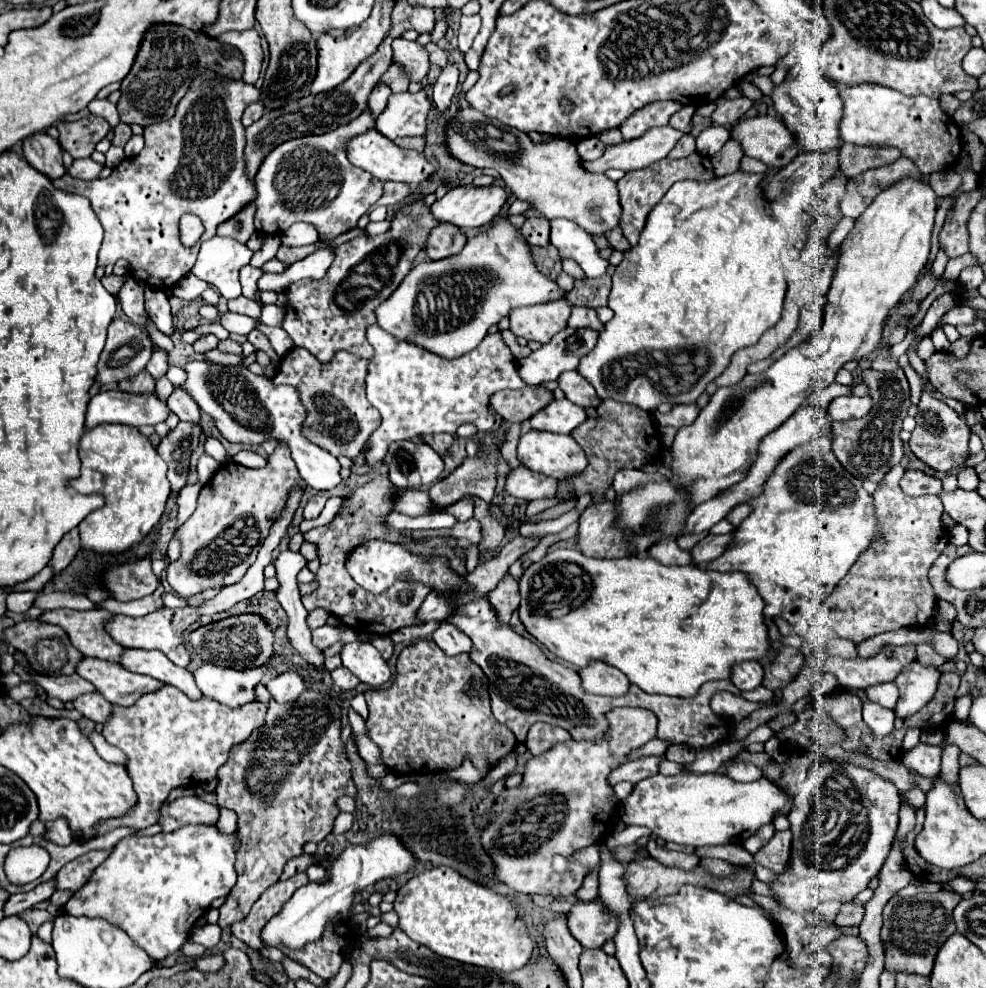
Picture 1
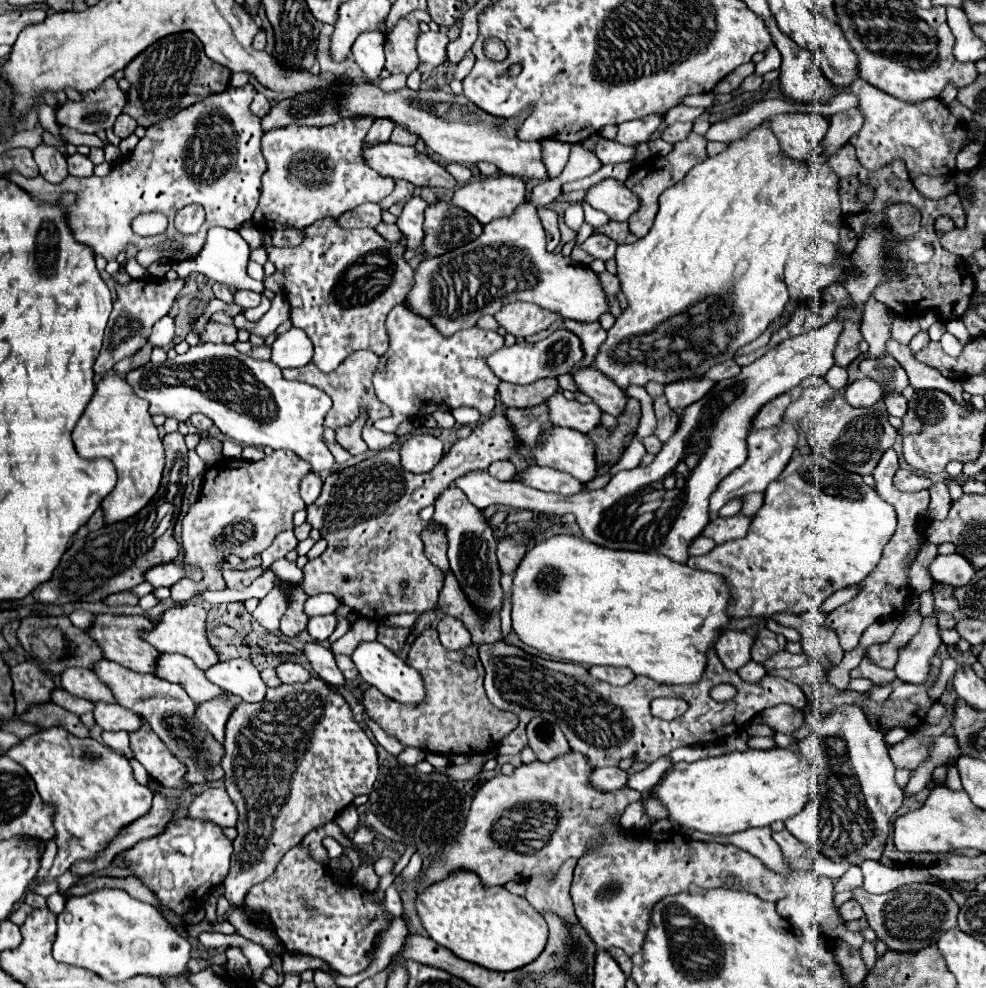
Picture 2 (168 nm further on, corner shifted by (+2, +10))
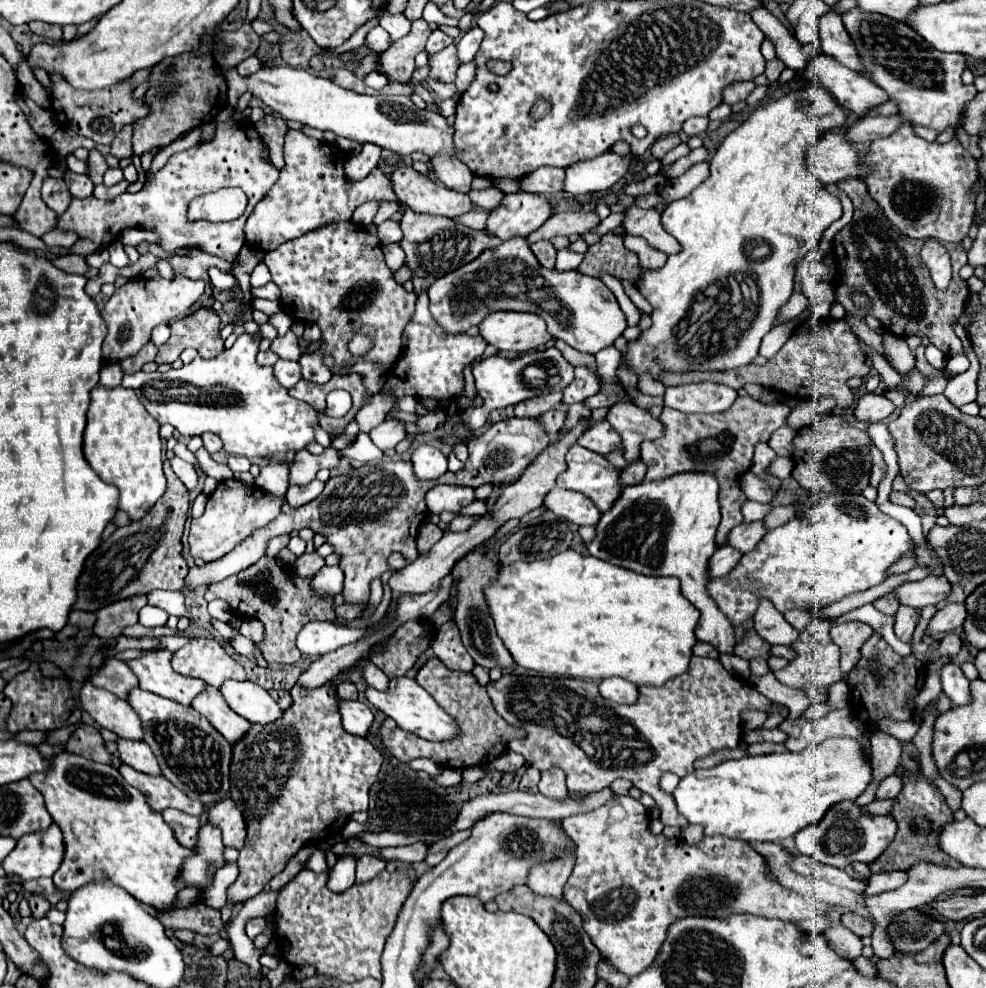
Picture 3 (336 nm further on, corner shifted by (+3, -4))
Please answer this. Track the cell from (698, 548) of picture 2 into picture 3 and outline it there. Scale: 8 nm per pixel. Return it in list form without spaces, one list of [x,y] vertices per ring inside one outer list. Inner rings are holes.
[[[719,546],[709,558],[709,576],[727,574],[737,564],[737,558],[741,558],[741,554],[737,554],[731,546]]]

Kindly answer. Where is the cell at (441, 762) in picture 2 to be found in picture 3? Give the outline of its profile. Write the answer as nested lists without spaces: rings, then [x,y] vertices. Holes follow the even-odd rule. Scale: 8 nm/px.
[[[443,768],[441,774],[437,774],[433,778],[437,784],[441,786],[455,786],[461,782],[461,770],[453,770],[453,768]]]

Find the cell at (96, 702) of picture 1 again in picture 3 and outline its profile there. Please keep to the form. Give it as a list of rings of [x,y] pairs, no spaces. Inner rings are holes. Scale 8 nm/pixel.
[[[117,738],[115,742],[117,742],[119,754],[121,754],[121,762],[133,766],[135,770],[147,772],[147,774],[161,774],[157,760],[145,742],[127,740],[127,738]]]

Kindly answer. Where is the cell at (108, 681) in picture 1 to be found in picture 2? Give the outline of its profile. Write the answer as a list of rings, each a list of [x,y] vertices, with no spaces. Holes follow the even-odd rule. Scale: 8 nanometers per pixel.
[[[110,660],[98,662],[94,672],[112,688],[118,704],[146,718],[152,732],[156,732],[156,736],[166,744],[166,748],[170,748],[172,756],[178,756],[178,760],[186,764],[188,782],[208,784],[208,782],[218,782],[224,778],[224,770],[220,766],[220,760],[224,756],[224,746],[218,740],[214,740],[214,736],[210,736],[204,724],[194,716],[196,704],[190,700],[186,690],[182,690],[182,686],[162,680],[158,676],[130,672]]]

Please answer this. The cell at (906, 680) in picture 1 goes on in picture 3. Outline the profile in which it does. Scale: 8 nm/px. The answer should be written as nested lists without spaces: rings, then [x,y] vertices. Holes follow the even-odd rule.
[[[953,604],[937,610],[937,614],[929,620],[929,626],[925,634],[941,634],[943,630],[955,630],[963,624],[965,620],[965,606],[963,604]]]

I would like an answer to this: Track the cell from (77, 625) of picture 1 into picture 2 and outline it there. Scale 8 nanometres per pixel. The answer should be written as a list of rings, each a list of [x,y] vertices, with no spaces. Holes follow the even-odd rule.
[[[100,614],[96,616],[96,622],[90,630],[86,630],[94,640],[98,640],[104,658],[122,664],[124,668],[130,668],[134,672],[154,672],[154,660],[158,660],[158,650],[152,644],[146,644],[146,640],[140,640],[138,632],[146,632],[152,628],[152,622],[142,616],[112,616],[112,614]]]

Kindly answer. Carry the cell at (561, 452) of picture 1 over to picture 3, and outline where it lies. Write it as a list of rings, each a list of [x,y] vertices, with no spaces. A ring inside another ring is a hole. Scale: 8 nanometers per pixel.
[[[573,444],[565,456],[567,470],[557,476],[559,488],[569,488],[585,494],[601,512],[609,510],[621,494],[621,470],[613,468],[605,456]]]

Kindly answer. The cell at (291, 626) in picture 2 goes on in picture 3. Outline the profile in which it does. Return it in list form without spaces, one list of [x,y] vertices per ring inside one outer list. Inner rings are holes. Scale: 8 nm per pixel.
[[[265,556],[257,560],[253,566],[241,570],[239,574],[209,584],[205,598],[227,600],[235,616],[259,618],[265,624],[265,640],[261,642],[261,652],[267,662],[279,662],[279,664],[299,662],[301,652],[295,646],[295,638],[307,622],[315,622],[315,620],[333,622],[337,618],[333,612],[331,598],[329,602],[325,602],[309,594],[309,578],[301,578],[291,568],[281,568],[273,558],[265,558]]]

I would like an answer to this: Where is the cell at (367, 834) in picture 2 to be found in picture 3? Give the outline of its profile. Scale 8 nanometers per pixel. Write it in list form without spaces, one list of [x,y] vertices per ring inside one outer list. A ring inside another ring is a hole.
[[[415,842],[415,844],[399,846],[399,848],[381,848],[379,856],[383,860],[387,860],[387,862],[395,862],[395,860],[401,860],[401,862],[421,862],[425,858],[425,850],[427,850],[425,842]]]

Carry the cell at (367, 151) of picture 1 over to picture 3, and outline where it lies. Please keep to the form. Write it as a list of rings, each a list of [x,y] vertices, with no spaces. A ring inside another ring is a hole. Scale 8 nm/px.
[[[397,166],[389,174],[389,180],[397,200],[411,206],[417,214],[439,214],[457,218],[471,210],[471,200],[467,194],[449,190],[435,180],[421,176],[411,166]]]

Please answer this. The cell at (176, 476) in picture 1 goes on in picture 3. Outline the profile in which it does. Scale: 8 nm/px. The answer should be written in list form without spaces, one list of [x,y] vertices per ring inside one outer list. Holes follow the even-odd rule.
[[[167,458],[163,460],[163,470],[167,476],[167,492],[157,500],[153,510],[149,510],[145,518],[131,522],[129,526],[117,528],[85,560],[85,568],[77,580],[77,600],[73,604],[73,610],[97,612],[103,606],[133,598],[137,594],[147,594],[155,588],[181,588],[187,570],[187,562],[181,556],[181,536],[183,524],[187,520],[189,490],[177,478]]]

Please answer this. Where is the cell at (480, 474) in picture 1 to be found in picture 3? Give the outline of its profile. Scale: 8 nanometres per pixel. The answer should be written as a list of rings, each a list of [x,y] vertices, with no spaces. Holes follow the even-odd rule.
[[[557,408],[557,410],[549,410],[549,412],[545,412],[545,414],[541,414],[541,416],[537,418],[537,422],[545,428],[545,432],[549,434],[549,438],[551,438],[551,440],[555,440],[557,432],[563,428],[565,414],[567,414],[565,410]]]

